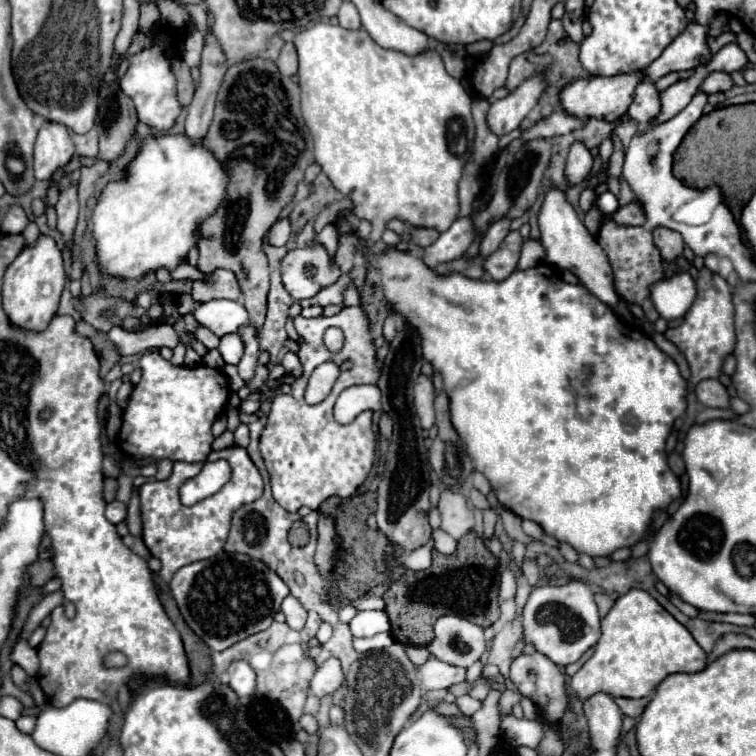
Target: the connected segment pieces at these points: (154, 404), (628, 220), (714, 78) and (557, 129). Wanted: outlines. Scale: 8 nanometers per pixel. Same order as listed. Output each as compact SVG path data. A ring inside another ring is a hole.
M147 352L139 360L143 376L133 386L123 408L123 426L117 446L123 454L149 464L161 458L183 462L205 462L211 452L211 426L223 412L229 398L227 376L205 364L185 368L173 366L159 352Z
M637 200L621 206L615 214L613 214L613 220L617 224L623 224L623 226L643 226L645 224L645 214L643 214L643 208L639 206Z
M711 72L699 90L713 94L713 92L727 92L731 86L733 86L733 80L727 72Z
M553 112L547 120L541 120L537 122L533 128L529 130L523 130L521 138L523 140L531 140L531 138L551 138L551 136L557 136L557 134L567 134L579 126L583 126L585 120L577 120L575 116L569 116L565 112Z

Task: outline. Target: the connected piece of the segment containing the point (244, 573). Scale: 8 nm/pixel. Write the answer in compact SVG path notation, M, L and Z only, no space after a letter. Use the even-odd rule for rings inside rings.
M227 552L183 566L171 578L169 586L189 628L215 652L267 630L273 616L279 612L283 598L289 594L285 582L267 564L245 554Z

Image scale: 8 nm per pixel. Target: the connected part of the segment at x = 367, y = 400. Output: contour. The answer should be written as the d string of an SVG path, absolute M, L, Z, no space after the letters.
M349 386L335 402L333 416L339 424L353 422L363 410L381 410L381 394L377 386Z

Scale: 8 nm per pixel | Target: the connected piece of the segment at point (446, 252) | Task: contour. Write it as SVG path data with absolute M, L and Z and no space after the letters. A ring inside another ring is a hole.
M457 218L449 230L441 232L441 236L423 250L421 258L429 268L437 268L437 264L461 258L473 240L475 228L471 218Z

